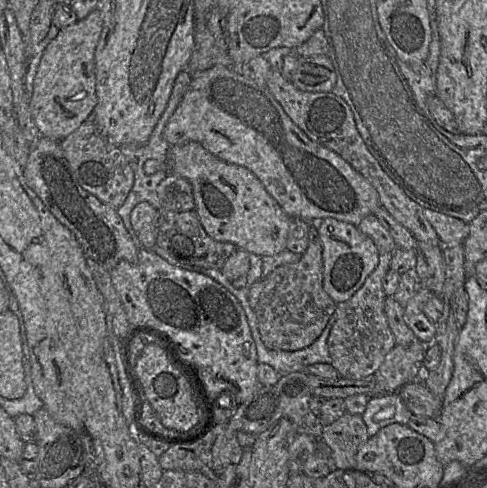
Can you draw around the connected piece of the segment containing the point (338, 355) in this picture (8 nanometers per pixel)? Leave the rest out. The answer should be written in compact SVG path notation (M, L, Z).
M390 253L380 254L377 267L360 289L349 300L336 305L336 321L329 333L327 346L331 357L330 364L341 377L372 379L385 356L396 345L384 311L386 294L382 287L382 280L390 270L391 257Z

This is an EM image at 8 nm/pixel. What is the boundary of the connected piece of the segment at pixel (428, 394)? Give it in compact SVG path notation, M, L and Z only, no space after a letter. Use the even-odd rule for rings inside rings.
M422 380L402 385L398 393L412 414L433 418L439 417L442 400L438 399Z

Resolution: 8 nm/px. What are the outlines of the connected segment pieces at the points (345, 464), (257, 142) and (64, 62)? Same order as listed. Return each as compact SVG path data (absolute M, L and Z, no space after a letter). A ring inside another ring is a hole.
M345 412L339 419L324 425L319 441L331 450L330 465L337 469L355 469L359 448L368 440L362 415Z
M214 66L210 69L192 74L189 88L164 127L163 137L170 146L183 144L185 142L198 142L217 158L229 164L247 168L260 180L269 195L279 204L289 218L297 218L310 223L314 219L334 218L357 226L363 218L368 215L373 215L376 209L381 207L377 191L361 174L337 153L312 141L294 124L267 89L266 85L259 85L253 80L244 77L238 69L234 67Z
M98 8L84 19L59 29L57 36L45 48L33 80L32 95L28 102L31 116L41 136L60 141L75 131L92 114L97 103L94 53L101 30L102 19Z

